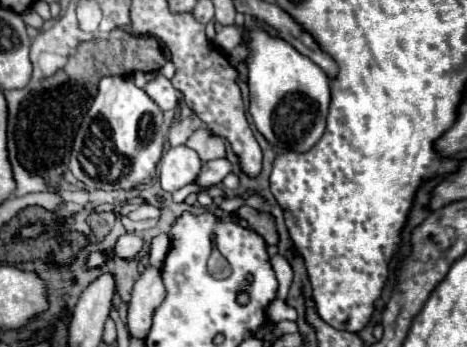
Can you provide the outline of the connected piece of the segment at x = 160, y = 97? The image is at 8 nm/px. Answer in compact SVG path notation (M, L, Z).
M157 72L153 76L153 80L149 80L143 90L147 92L147 96L161 108L161 110L173 110L179 102L179 92L173 88L171 80L167 80L161 72Z

